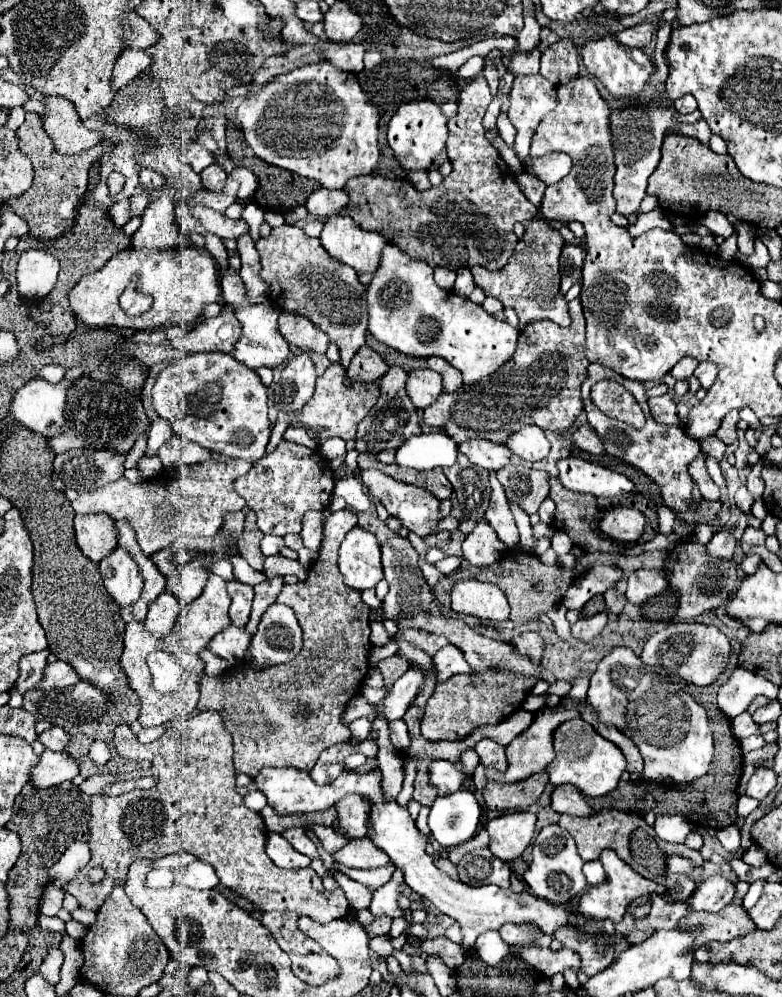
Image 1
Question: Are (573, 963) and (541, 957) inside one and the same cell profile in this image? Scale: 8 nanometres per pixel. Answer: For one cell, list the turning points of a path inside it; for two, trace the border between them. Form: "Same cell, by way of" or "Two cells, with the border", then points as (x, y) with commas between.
Same cell, by way of (557, 957)

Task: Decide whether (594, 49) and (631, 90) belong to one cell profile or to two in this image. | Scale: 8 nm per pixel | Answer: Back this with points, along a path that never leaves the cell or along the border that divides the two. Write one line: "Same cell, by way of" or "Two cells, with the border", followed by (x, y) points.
Same cell, by way of (620, 66)

